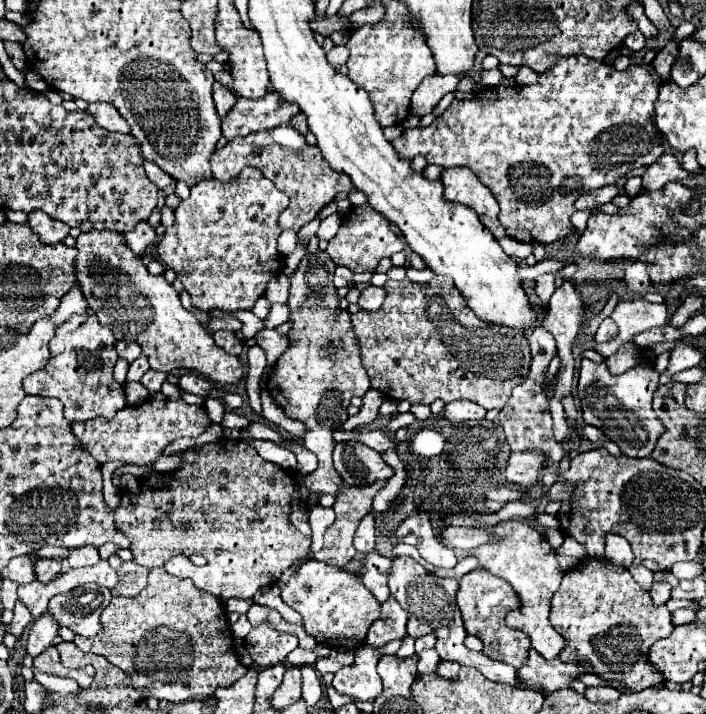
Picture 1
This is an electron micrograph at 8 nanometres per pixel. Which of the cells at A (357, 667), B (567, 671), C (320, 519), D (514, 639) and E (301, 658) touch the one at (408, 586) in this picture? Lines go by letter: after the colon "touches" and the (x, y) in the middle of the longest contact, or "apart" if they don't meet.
A: apart
B: touches (517, 678)
C: apart
D: touches (459, 609)
E: apart

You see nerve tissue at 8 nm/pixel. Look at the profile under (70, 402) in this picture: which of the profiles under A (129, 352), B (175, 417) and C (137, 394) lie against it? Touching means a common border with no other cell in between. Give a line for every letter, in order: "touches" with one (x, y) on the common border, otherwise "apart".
A: touches (116, 350)
B: touches (99, 415)
C: touches (124, 394)

